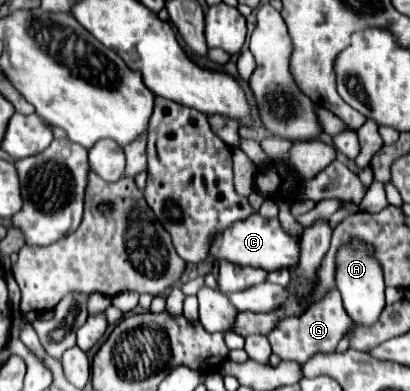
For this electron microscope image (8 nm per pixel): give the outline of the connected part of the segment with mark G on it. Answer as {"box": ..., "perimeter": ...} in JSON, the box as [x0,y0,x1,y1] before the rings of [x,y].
{"box":[268,289,352,363],"perimeter":[[[336,289],[328,291],[320,303],[312,303],[308,311],[300,317],[284,317],[275,328],[268,333],[272,352],[280,355],[280,359],[292,359],[306,363],[314,353],[330,353],[336,351],[342,335],[352,327],[352,319],[348,319],[348,313],[342,307],[340,293]]]}

